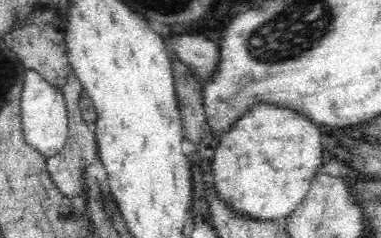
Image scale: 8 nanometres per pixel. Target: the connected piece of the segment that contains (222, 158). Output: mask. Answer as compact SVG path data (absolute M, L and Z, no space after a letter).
M273 102L252 103L236 120L229 131L219 137L212 164L212 179L224 199L239 210L247 210L258 218L283 219L307 195L313 176L319 171L325 157L322 124L313 122L303 110Z

